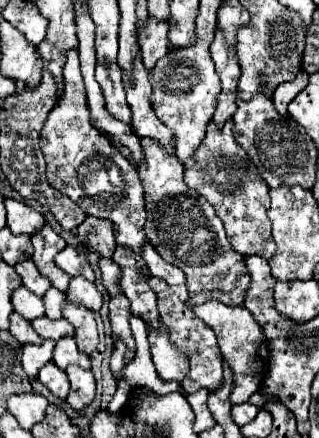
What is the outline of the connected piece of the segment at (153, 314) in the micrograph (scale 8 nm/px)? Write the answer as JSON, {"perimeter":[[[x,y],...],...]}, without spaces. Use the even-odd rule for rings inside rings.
{"perimeter":[[[117,247],[117,251],[113,253],[113,261],[123,271],[121,289],[125,297],[131,301],[133,315],[139,315],[139,319],[143,319],[145,323],[151,323],[151,327],[159,327],[157,297],[149,287],[151,273],[147,271],[143,257],[135,255],[125,247]]]}

